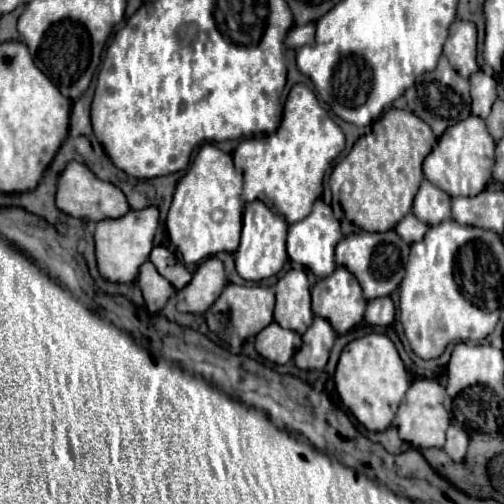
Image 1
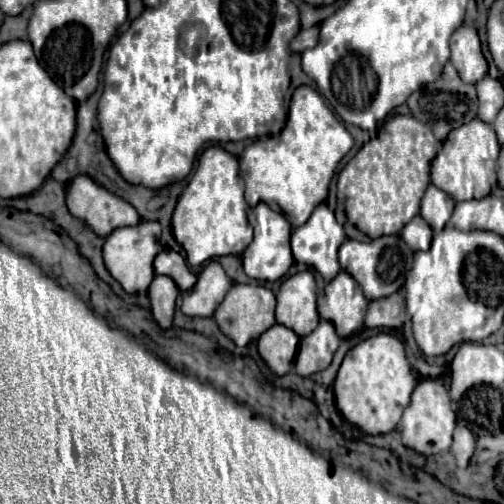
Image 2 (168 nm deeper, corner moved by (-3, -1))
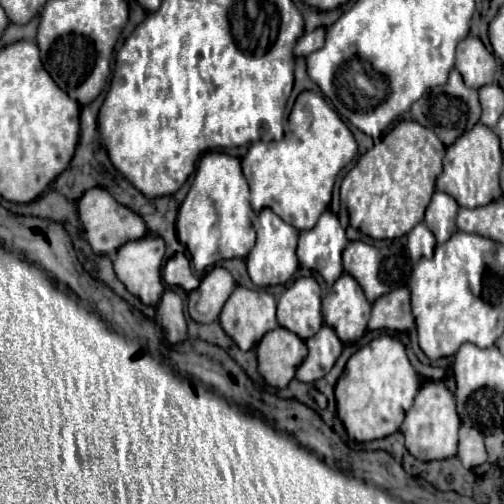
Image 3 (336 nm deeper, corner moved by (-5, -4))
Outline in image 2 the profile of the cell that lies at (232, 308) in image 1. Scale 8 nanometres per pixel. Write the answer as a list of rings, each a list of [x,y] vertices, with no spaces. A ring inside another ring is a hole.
[[[233,285],[225,295],[223,303],[215,311],[215,321],[219,329],[239,347],[245,347],[249,341],[257,339],[265,329],[275,323],[275,295],[261,285]]]

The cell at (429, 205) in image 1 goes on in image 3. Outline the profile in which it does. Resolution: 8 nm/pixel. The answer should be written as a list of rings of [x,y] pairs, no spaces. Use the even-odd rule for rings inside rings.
[[[439,190],[433,194],[431,204],[427,206],[427,212],[425,212],[425,224],[431,228],[439,244],[443,244],[443,240],[447,240],[451,232],[455,232],[457,210],[459,206],[449,194]]]

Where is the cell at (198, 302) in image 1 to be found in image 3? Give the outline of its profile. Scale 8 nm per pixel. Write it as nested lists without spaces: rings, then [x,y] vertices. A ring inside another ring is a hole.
[[[215,266],[205,274],[205,278],[201,280],[201,286],[189,294],[187,298],[189,316],[195,322],[203,322],[203,324],[215,322],[233,288],[235,288],[233,276],[225,268]],[[191,296],[195,296],[193,302],[191,302]]]

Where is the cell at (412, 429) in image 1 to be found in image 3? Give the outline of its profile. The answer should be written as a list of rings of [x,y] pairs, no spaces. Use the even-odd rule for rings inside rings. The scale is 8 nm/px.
[[[425,382],[415,396],[413,408],[407,412],[401,432],[409,454],[421,462],[451,458],[457,452],[457,430],[459,414],[455,410],[455,398],[443,382]]]

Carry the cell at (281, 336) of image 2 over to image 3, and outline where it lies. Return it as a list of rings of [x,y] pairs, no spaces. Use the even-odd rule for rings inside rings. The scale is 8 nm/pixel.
[[[281,326],[267,332],[257,346],[259,372],[273,388],[285,388],[291,382],[303,356],[307,356],[305,342]]]

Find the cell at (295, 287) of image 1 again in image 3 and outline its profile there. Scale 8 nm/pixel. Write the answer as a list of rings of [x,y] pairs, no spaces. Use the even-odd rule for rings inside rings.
[[[297,278],[279,298],[277,320],[299,338],[311,338],[323,326],[321,288],[315,278]]]

